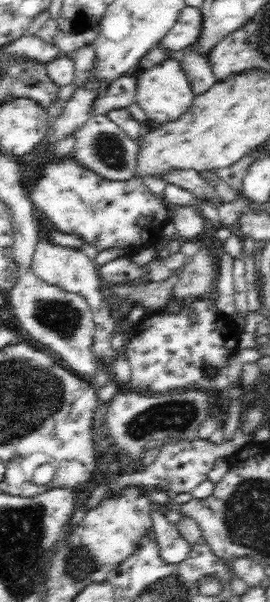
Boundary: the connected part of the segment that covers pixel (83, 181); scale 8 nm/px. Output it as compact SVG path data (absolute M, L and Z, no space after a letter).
M74 158L44 163L32 183L29 198L32 200L40 221L51 230L82 238L85 243L94 246L98 252L118 249L121 256L128 258L130 253L136 250L155 248L156 244L164 238L163 228L171 220L167 202L162 196L152 194L141 178L134 177L127 181L106 180L100 175L81 167L80 163L74 161Z

